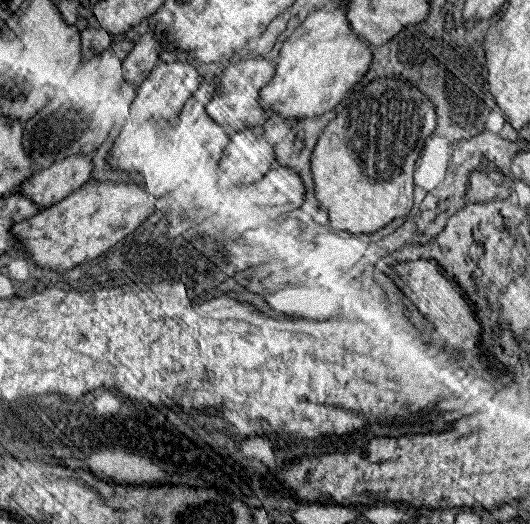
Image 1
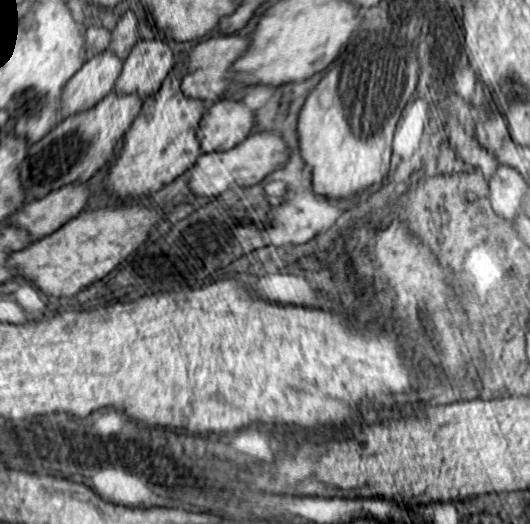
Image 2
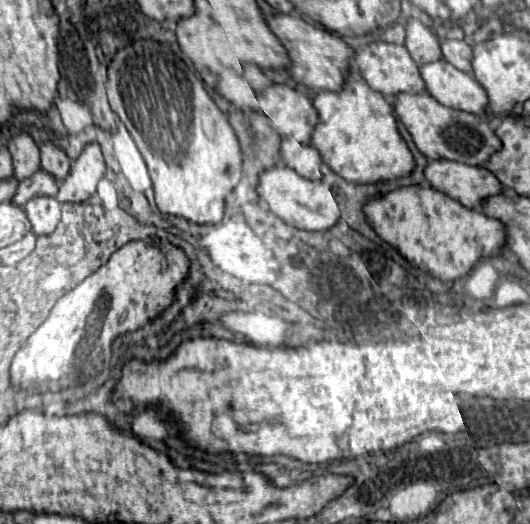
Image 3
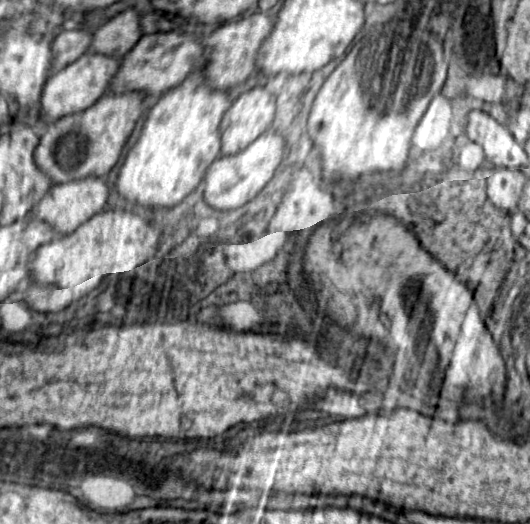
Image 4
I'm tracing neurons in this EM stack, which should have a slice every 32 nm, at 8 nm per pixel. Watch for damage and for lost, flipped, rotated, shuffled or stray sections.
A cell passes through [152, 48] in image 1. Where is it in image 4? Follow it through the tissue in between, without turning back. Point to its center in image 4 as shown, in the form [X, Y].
[112, 40]

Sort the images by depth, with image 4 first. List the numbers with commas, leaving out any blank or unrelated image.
4, 3, 2, 1

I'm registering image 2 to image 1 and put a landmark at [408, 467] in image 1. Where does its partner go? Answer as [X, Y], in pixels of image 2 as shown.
[400, 460]

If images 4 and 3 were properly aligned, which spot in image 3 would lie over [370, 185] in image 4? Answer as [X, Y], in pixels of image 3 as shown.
[181, 224]

